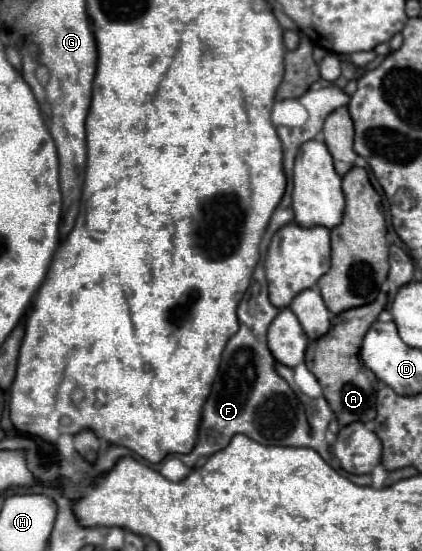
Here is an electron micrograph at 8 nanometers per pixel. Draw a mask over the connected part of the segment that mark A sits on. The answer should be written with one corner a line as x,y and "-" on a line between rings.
380,295
372,305
362,305
360,309
348,309
348,311
336,315
334,319
338,319
338,321
332,323
330,331
324,337
312,341
306,349
306,367
314,373
318,383
324,387
322,393
324,393
328,405
332,407
332,411
336,413
338,423
342,427
350,425
354,421
368,423
368,421
374,421
374,417
376,417
376,391
380,387
380,381
362,363
360,345
362,345
366,331
378,319
378,315
384,307
386,307
386,299
384,299
384,295

